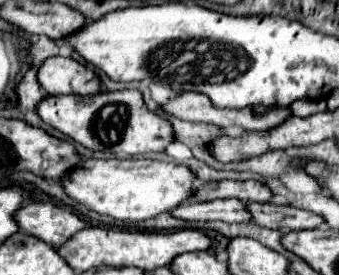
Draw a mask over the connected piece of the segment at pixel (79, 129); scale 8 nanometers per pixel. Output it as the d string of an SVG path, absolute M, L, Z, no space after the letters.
M138 90L100 92L96 96L46 96L36 106L38 116L52 128L98 152L114 152L116 156L136 156L146 152L164 152L174 132L164 116L148 112Z

